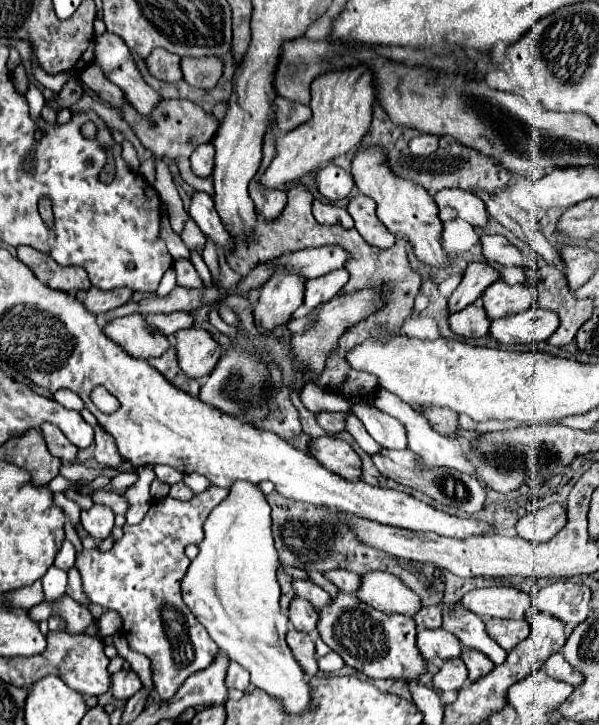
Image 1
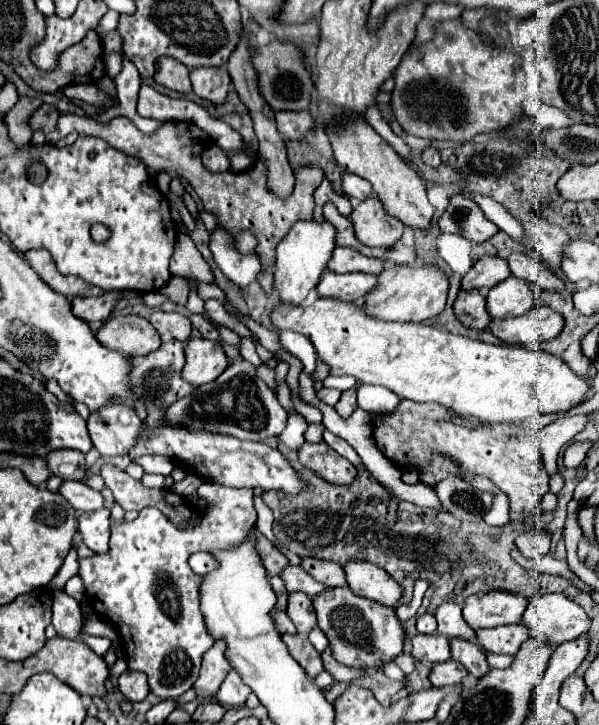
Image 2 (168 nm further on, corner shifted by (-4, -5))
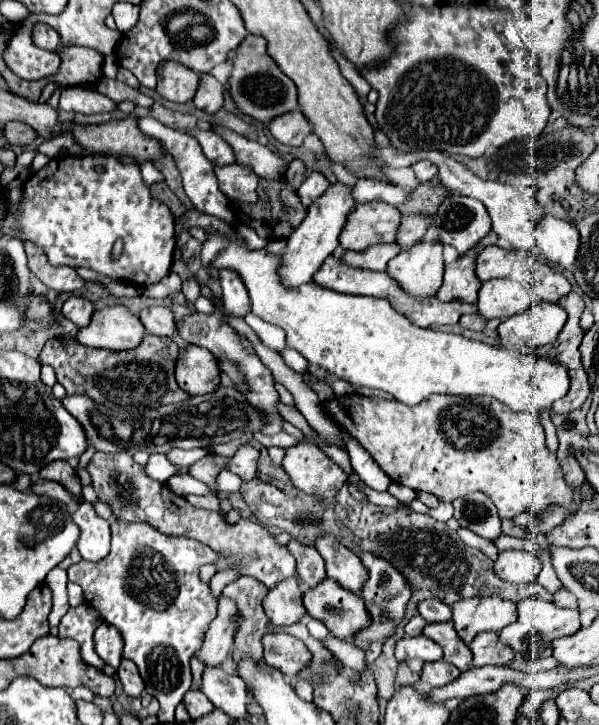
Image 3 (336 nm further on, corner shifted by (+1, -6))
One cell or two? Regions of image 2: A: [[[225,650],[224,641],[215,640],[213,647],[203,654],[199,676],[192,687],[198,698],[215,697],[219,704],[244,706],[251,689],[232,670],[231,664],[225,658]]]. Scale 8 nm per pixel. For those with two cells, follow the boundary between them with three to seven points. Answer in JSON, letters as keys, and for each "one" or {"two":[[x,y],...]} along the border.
{"A":{"two":[[232,670],[224,677],[214,696]]}}

